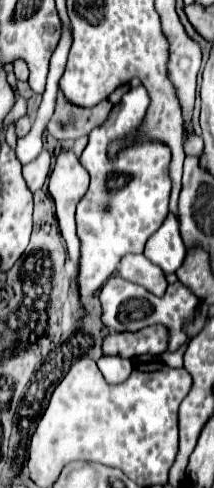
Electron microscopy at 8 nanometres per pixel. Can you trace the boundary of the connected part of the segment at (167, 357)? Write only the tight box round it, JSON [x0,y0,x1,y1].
[161,341,189,369]

